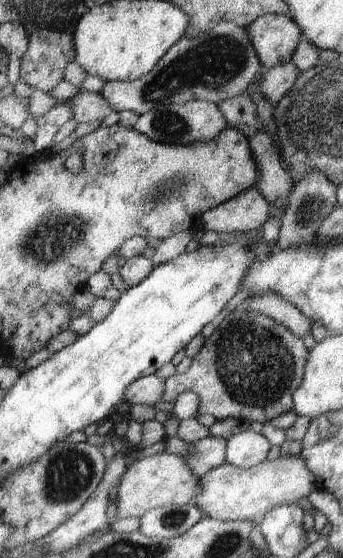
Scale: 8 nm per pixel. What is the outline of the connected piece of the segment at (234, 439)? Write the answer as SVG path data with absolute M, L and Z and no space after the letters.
M250 429L233 433L226 440L225 463L245 469L265 460L272 446L262 434Z

